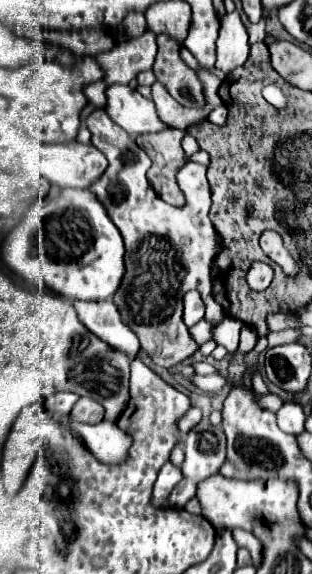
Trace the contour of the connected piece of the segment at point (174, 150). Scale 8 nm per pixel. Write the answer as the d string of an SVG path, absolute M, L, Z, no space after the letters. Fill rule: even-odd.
M165 128L155 134L141 134L135 138L137 146L147 152L153 166L147 172L149 184L171 206L185 204L183 192L175 182L175 174L185 164L185 152L181 150L183 132L177 128Z

